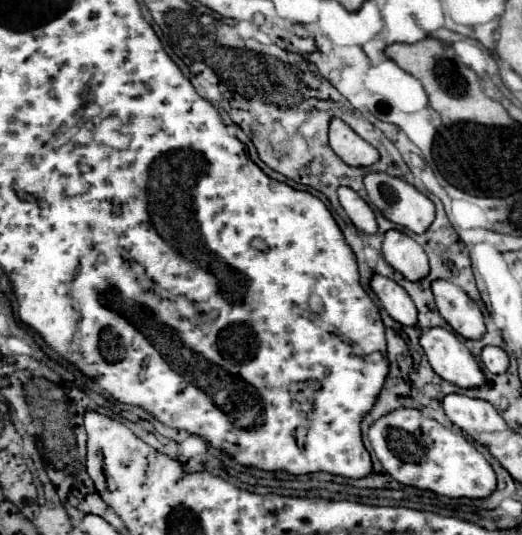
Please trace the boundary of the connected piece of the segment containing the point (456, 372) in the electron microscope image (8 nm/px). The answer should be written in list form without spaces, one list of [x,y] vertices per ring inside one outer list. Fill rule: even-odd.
[[[433,327],[427,331],[427,335],[421,335],[419,343],[423,345],[431,367],[441,379],[463,389],[485,385],[485,373],[455,333]]]

